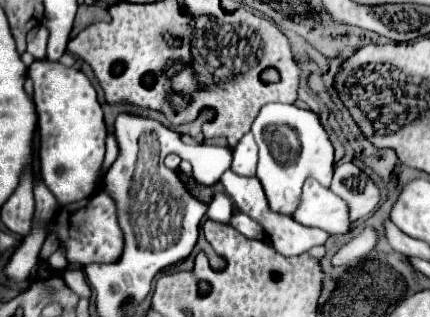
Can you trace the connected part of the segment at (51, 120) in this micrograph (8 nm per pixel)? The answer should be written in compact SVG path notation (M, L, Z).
M34 60L28 68L34 82L34 102L40 132L40 176L58 204L66 206L88 198L104 160L104 112L96 90L76 68L66 68L52 60Z

